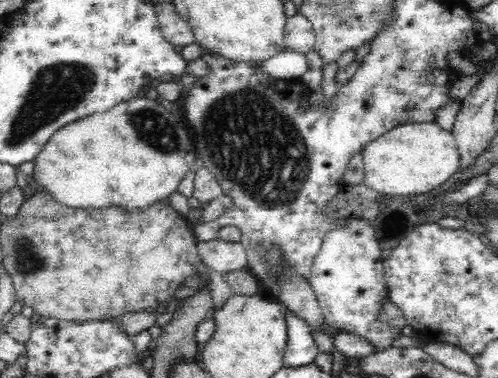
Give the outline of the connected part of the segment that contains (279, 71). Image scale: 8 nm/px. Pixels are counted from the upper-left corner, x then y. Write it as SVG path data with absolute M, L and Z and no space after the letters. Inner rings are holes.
M283 51L273 55L267 61L261 61L267 75L275 77L279 81L301 81L303 75L309 71L309 63L303 53L295 51Z

